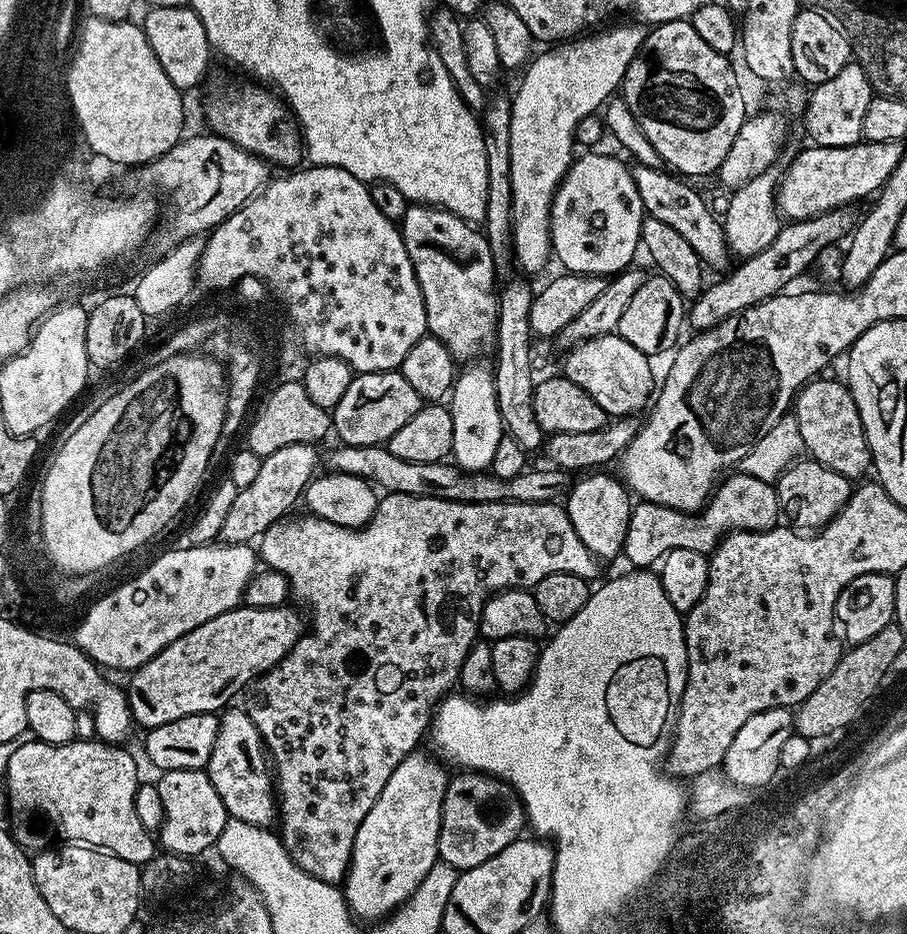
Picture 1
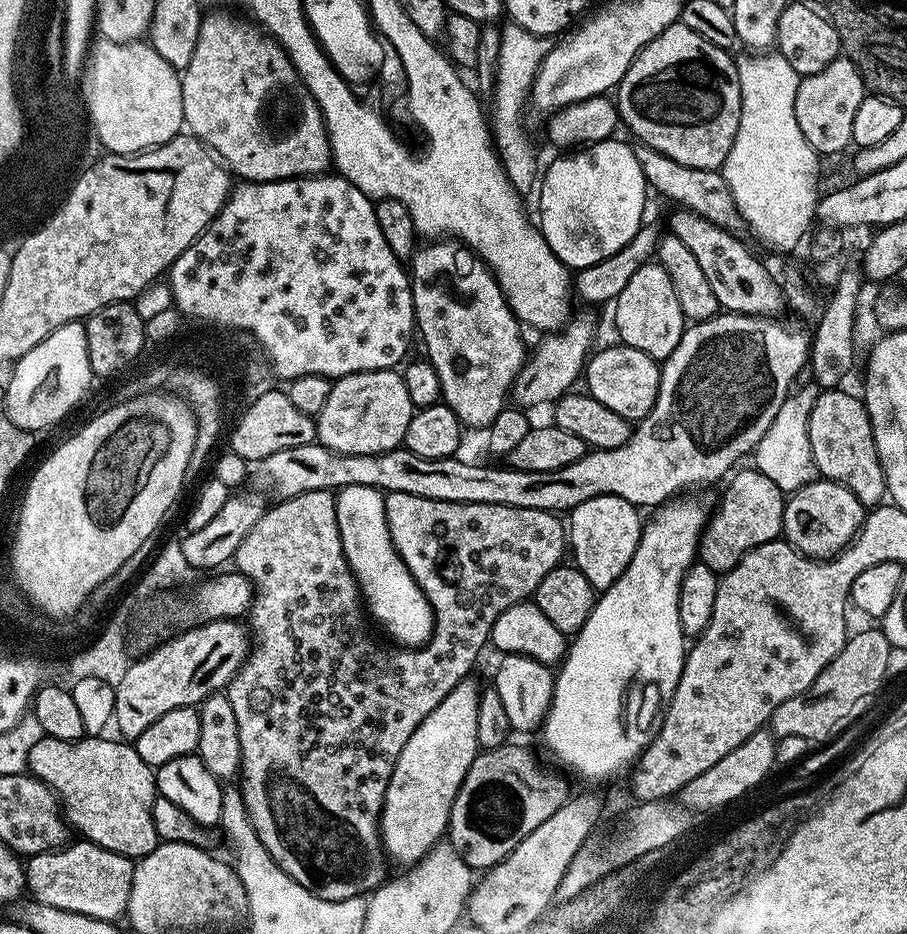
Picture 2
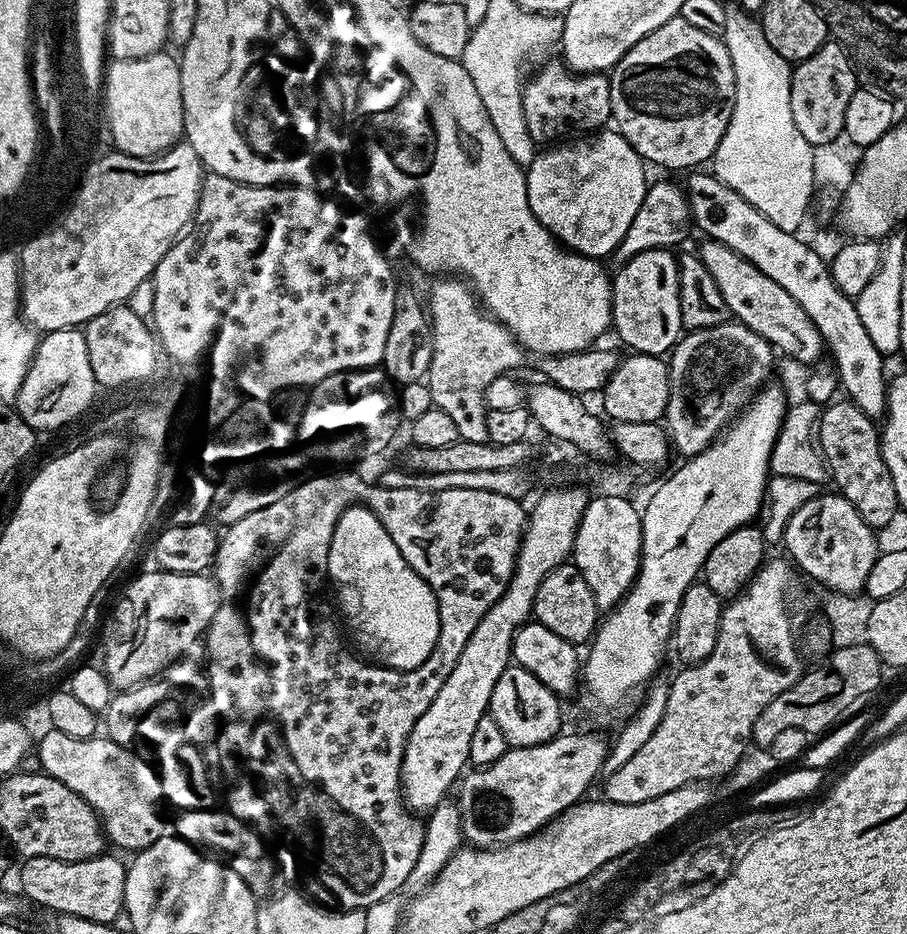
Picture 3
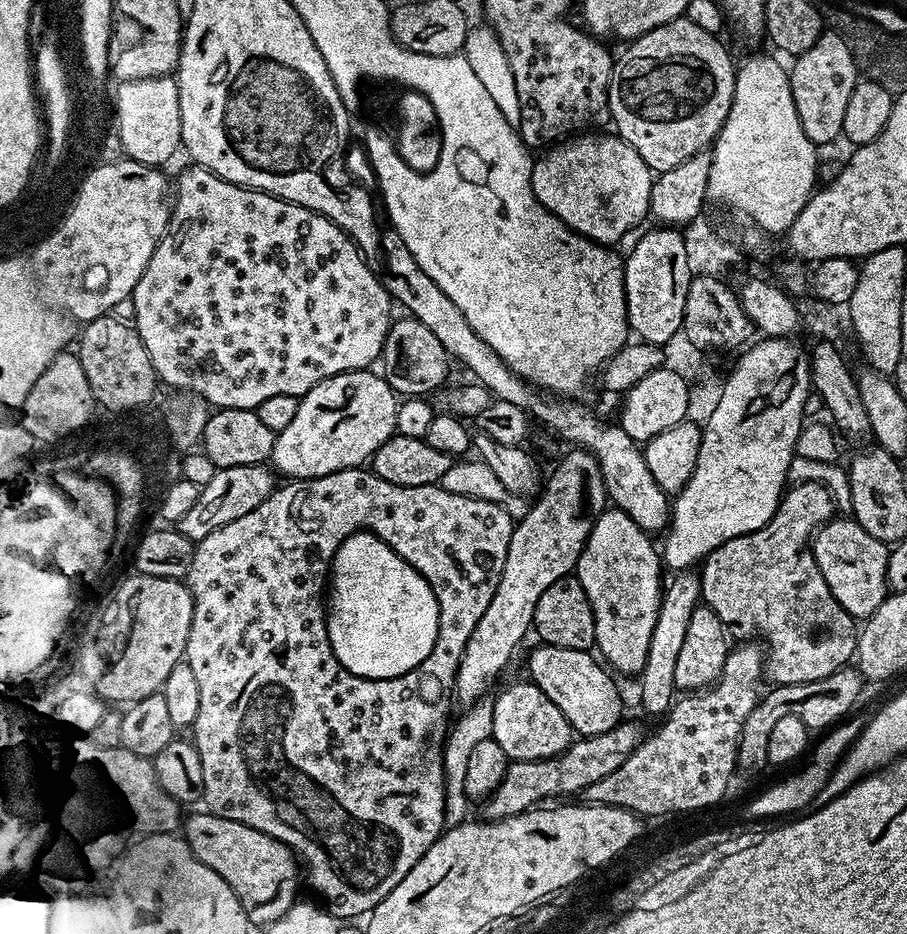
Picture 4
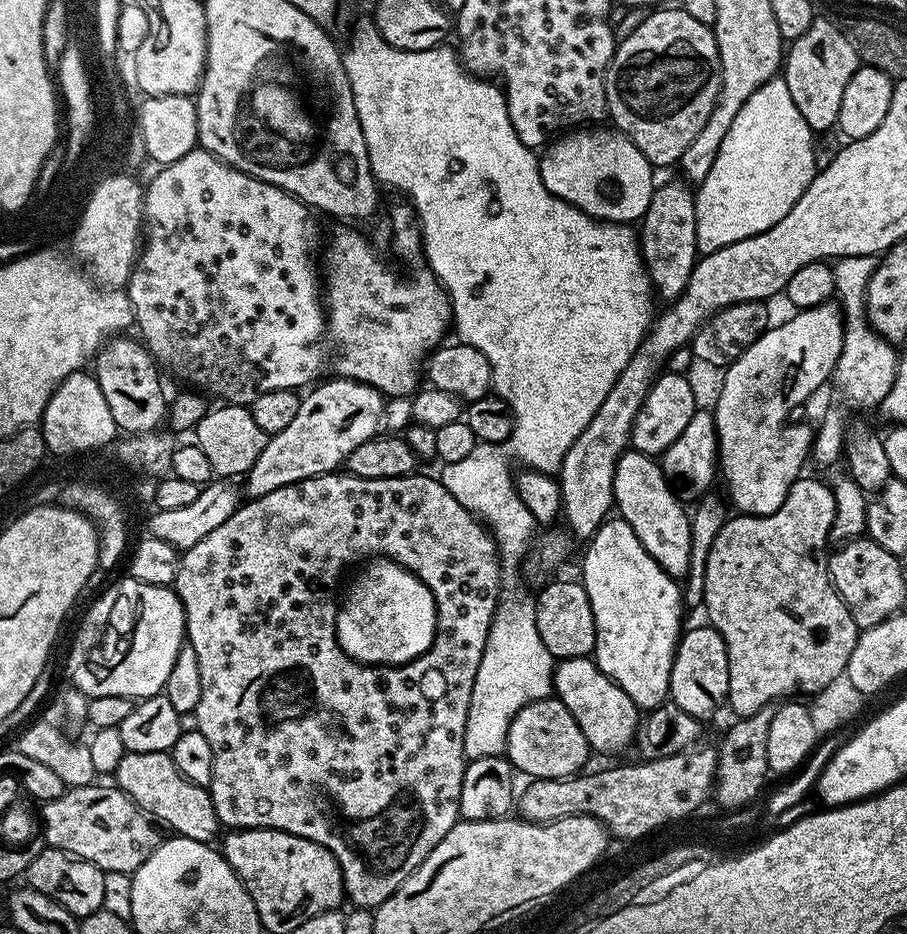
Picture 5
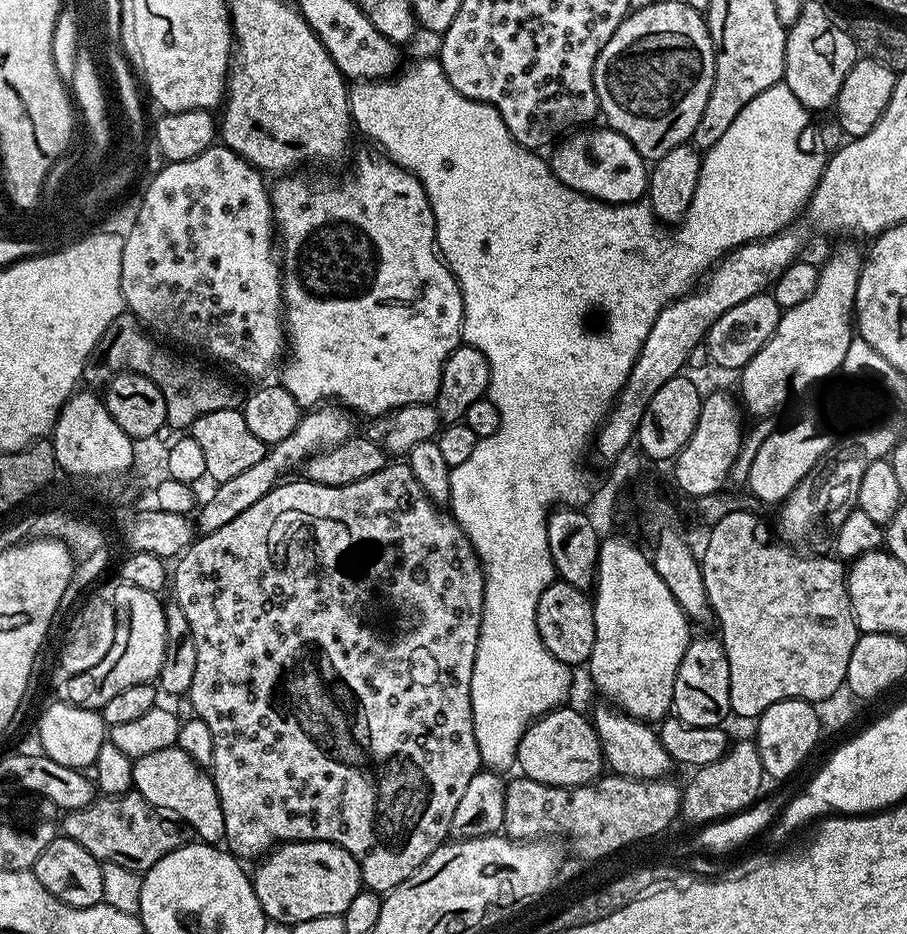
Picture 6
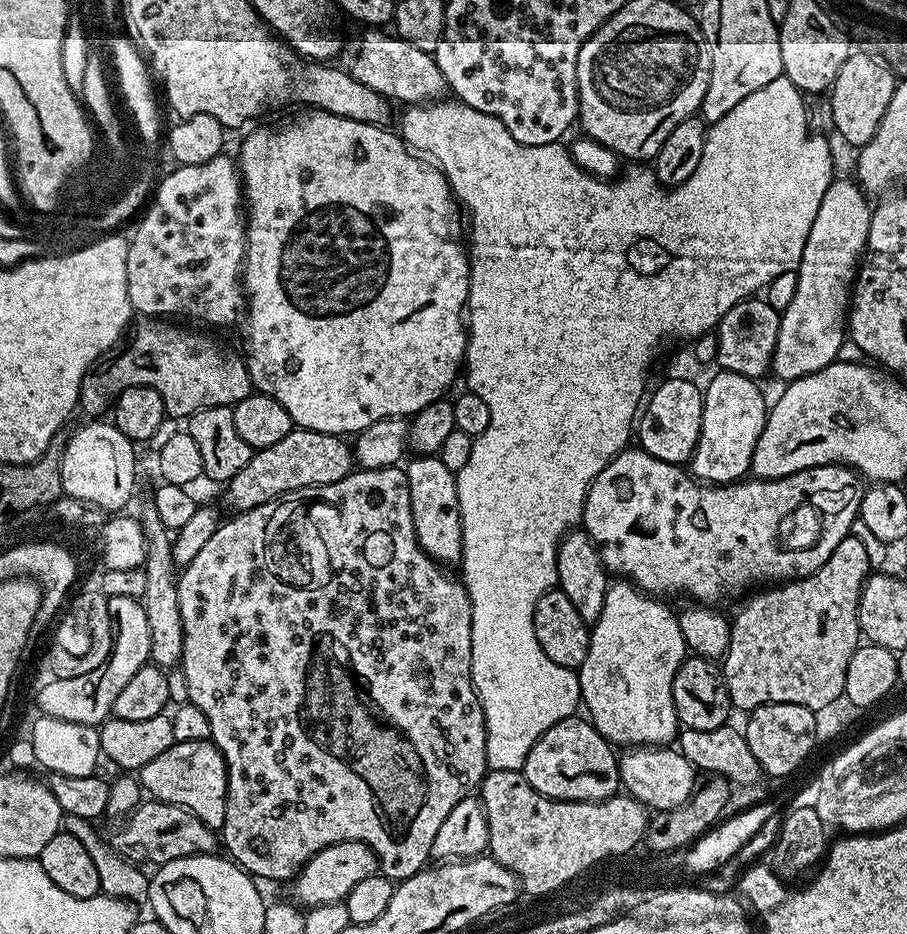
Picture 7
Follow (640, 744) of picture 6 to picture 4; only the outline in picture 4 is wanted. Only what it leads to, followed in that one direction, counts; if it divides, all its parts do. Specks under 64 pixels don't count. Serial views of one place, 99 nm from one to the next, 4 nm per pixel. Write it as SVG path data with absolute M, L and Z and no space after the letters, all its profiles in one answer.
M541 643L539 647L528 656L531 683L539 686L542 694L546 694L546 698L562 710L577 737L606 734L606 730L614 730L614 726L622 723L623 716L620 715L624 712L624 700L616 685L617 677L591 651L566 650L566 646L546 643Z

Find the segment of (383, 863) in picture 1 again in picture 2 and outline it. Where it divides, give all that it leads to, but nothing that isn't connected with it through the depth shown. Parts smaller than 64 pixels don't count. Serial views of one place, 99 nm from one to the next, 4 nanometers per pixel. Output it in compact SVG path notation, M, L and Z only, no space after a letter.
M475 679L458 682L430 714L410 734L394 774L386 786L384 804L380 808L380 843L389 861L411 866L442 840L448 830L454 798L478 754L478 702L482 691Z

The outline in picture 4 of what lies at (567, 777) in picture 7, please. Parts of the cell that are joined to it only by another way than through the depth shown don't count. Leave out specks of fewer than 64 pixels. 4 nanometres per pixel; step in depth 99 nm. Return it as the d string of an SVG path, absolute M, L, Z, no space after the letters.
M512 684L500 692L500 697L492 703L491 739L502 746L509 761L545 760L551 756L560 756L573 743L574 733L566 722L562 710L542 694L536 684Z

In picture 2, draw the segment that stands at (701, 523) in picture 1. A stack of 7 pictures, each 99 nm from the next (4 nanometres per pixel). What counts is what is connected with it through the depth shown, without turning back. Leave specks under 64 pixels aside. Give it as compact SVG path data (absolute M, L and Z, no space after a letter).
M755 467L743 468L731 473L727 481L728 489L725 490L716 513L713 511L709 515L704 535L700 538L699 563L710 566L710 570L717 574L729 572L751 548L777 539L784 526L785 493L774 486L774 482L766 478L766 474L757 472Z

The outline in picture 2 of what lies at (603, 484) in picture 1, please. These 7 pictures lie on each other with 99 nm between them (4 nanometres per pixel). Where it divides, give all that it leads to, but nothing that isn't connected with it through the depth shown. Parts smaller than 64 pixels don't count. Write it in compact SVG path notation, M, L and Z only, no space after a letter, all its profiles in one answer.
M595 496L572 509L566 520L566 540L570 545L575 567L592 584L593 588L603 590L613 584L630 566L634 550L640 545L642 519L637 505L626 502L617 496Z

